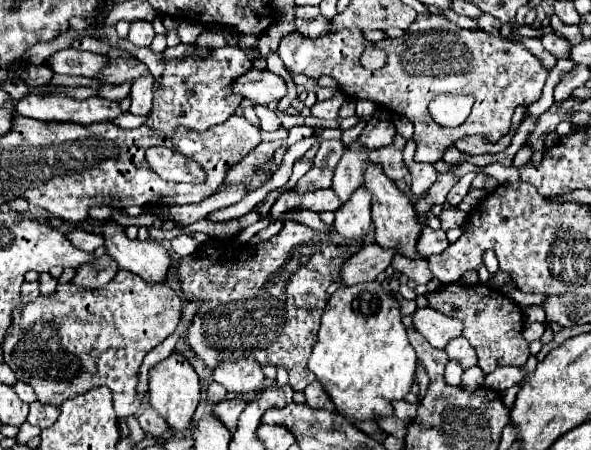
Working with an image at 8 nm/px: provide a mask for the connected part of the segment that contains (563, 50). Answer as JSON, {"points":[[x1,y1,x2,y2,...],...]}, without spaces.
{"points":[[555,33,543,35,543,37,541,37,541,43,543,43,543,47,545,47,551,55,555,55,557,59,567,57,567,53,569,53,569,41,567,41,567,39,561,39,561,37,555,35]]}

